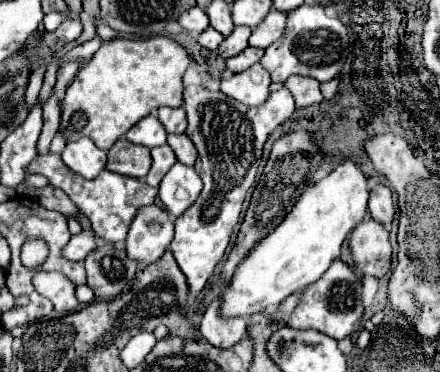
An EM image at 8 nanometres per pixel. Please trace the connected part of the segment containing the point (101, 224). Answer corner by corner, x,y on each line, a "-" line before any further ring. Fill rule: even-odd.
49,153
45,157
37,157
29,165
29,173
41,173
41,175
45,175
49,179
49,183
53,187
63,189
69,195
69,199
81,209
81,213
91,221
95,235
105,239
107,243
125,241
129,225
135,219
137,211
141,207
145,207
145,205
155,203
155,197
157,197
157,189
149,187
143,179
125,177
125,175
119,175
119,173
111,173
107,169
103,169
95,179
89,181
89,179
73,173
71,169
67,169
63,165
61,155
57,155
57,153

